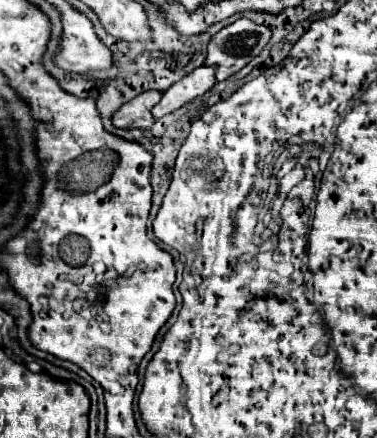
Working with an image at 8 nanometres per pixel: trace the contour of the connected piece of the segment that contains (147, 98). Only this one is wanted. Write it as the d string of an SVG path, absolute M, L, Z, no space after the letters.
M161 91L141 93L113 115L113 125L121 129L151 129L155 123L151 109L155 107L155 103L159 103L159 99Z

